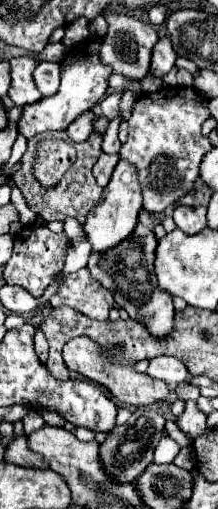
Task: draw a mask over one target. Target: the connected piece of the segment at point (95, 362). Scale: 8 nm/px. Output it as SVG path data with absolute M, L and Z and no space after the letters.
M75 337L71 339L65 347L63 347L63 361L67 365L69 371L77 371L81 373L83 377L103 385L109 389L109 393L125 403L125 405L131 405L131 407L149 407L149 405L155 405L159 401L167 401L169 399L169 387L163 383L163 381L157 381L157 379L151 379L147 377L145 373L135 373L133 371L133 363L129 365L121 365L121 363L113 363L113 361L107 361L107 359L101 359L99 355L103 355L103 351L99 351L101 347L91 341L89 337Z

